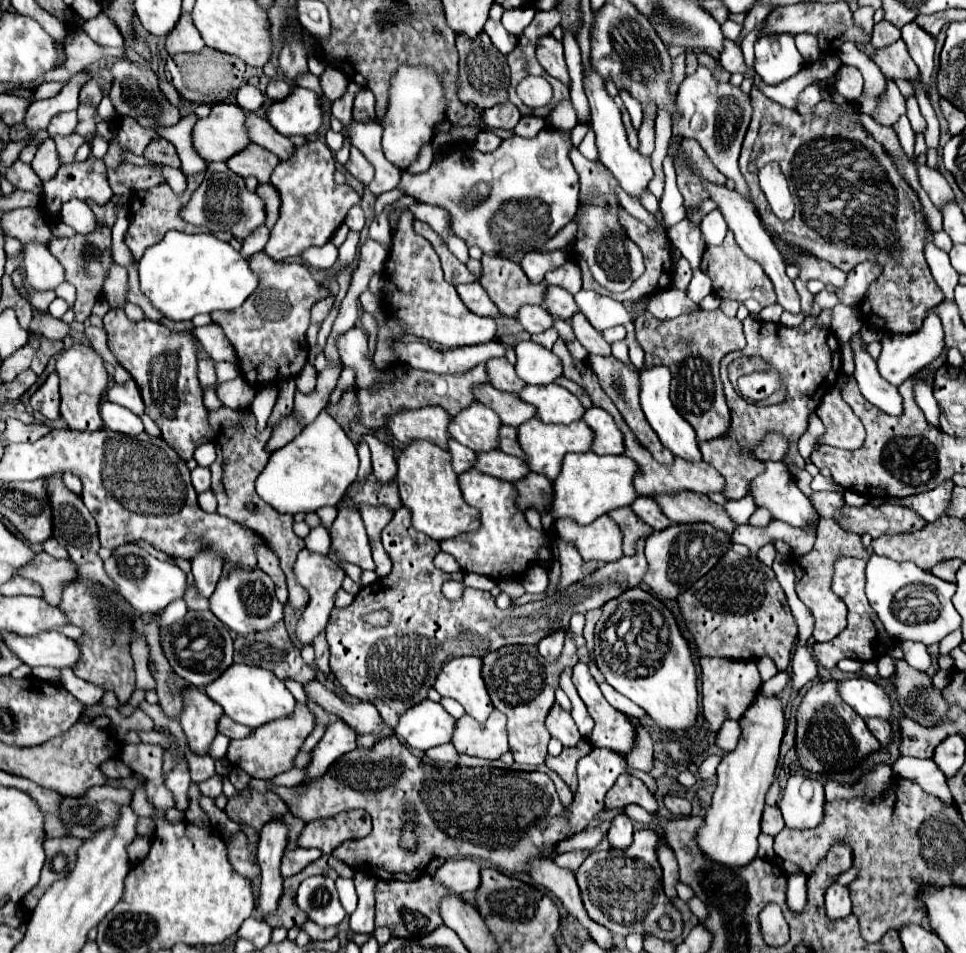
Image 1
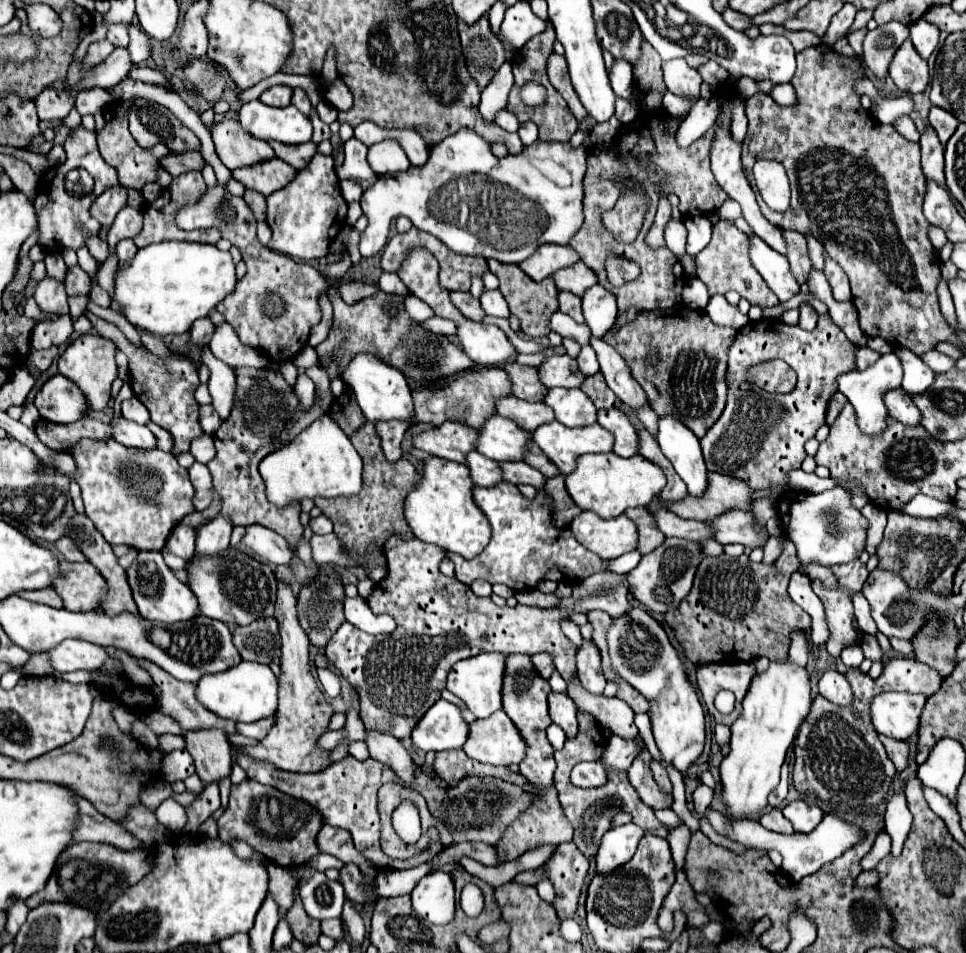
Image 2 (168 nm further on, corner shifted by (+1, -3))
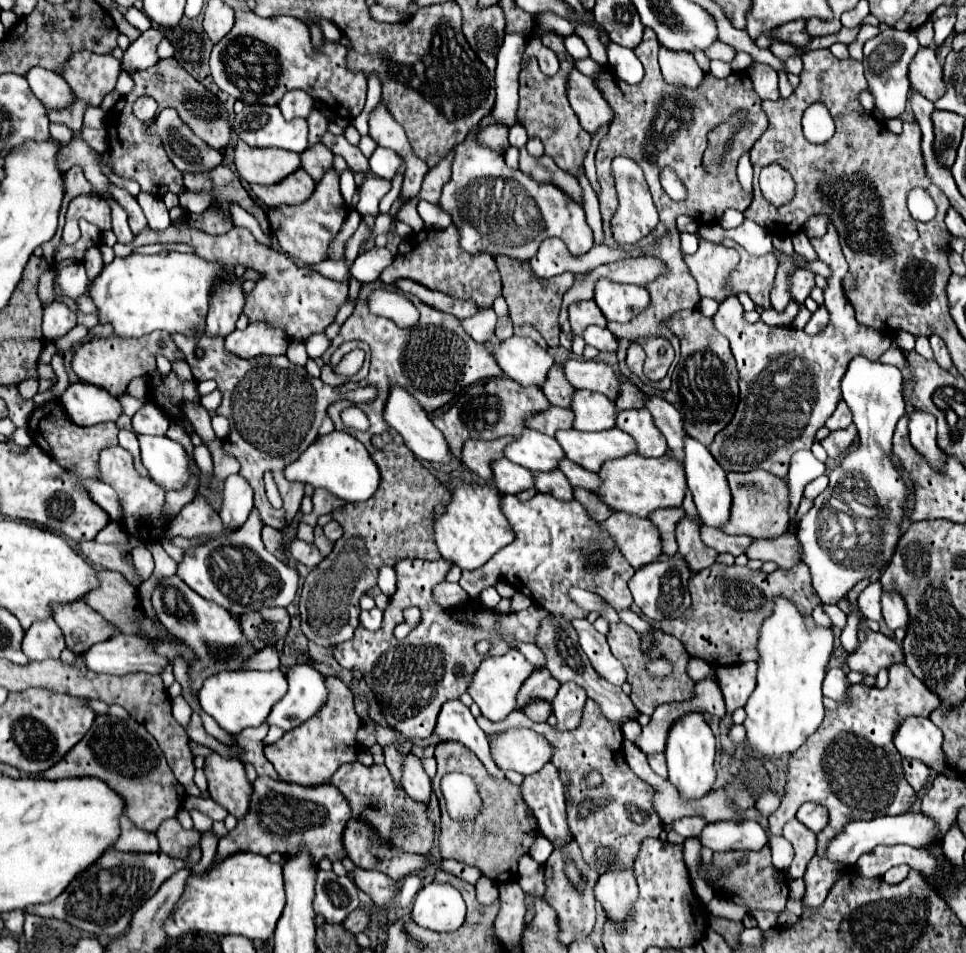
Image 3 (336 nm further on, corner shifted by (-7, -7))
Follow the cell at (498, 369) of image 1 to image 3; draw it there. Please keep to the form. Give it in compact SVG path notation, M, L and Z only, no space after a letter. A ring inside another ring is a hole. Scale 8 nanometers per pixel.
M555 365L551 367L551 371L547 373L547 379L543 381L541 391L545 393L545 397L549 399L551 405L557 407L569 407L571 405L571 395L573 395L573 387L567 383L565 375L563 375L563 367Z

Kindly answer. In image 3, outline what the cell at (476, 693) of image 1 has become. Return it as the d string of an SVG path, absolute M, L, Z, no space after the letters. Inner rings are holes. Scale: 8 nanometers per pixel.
M509 651L503 657L485 657L469 683L467 693L473 697L473 701L479 705L481 713L489 721L503 721L511 711L515 711L519 687L531 673L533 673L531 663L519 651Z

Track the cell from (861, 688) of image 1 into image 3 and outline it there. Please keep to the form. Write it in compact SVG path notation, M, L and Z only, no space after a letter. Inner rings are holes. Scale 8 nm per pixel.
M907 717L903 723L899 723L899 729L895 731L895 747L903 757L919 759L927 767L935 769L937 773L945 773L949 767L943 759L941 751L943 735L941 731L931 723L929 717Z

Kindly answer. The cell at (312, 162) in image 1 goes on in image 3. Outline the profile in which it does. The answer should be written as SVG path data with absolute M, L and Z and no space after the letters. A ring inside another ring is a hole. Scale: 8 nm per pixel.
M329 169L321 181L317 181L313 195L299 203L299 205L279 205L271 207L267 211L269 223L271 223L271 233L277 237L283 253L291 255L291 259L297 259L305 265L321 263L327 259L329 247L339 233L341 225L345 223L349 213L349 207L345 205L345 199L341 197L339 191L339 173L335 169Z

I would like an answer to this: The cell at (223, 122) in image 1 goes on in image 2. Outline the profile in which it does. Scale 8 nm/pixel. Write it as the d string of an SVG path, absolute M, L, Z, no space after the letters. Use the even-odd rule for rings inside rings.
M225 119L217 123L211 135L219 159L231 171L239 167L251 167L255 163L263 163L275 157L271 145L267 141L255 139L253 135L247 135L247 131L239 127L237 119Z

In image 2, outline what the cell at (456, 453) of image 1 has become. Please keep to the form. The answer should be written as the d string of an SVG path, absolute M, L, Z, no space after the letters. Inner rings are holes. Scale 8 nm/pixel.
M471 451L467 455L467 467L471 471L471 479L479 487L493 487L503 481L503 471L499 467L499 461L493 461L479 451Z

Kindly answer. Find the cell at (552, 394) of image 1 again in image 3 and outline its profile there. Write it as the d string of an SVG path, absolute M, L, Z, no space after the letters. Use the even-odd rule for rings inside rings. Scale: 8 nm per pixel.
M575 391L573 401L571 401L571 411L575 415L573 419L573 427L579 431L605 431L615 427L615 405L601 393L593 393L593 391Z

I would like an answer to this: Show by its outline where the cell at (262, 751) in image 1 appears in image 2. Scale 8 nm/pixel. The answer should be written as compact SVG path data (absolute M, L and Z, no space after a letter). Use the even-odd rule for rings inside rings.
M279 583L279 591L277 591L277 601L275 601L275 619L279 623L279 631L281 631L281 675L279 675L279 709L277 709L277 721L273 725L273 729L267 733L267 737L255 745L255 747L243 747L243 753L251 755L253 759L261 759L261 761L269 761L275 767L283 769L283 771L291 771L291 773L317 773L327 769L327 765L331 765L331 751L323 751L317 747L317 741L323 733L327 733L329 729L329 719L333 715L331 705L327 703L323 691L319 691L317 687L317 679L311 673L311 659L309 659L309 639L305 635L305 631L299 625L297 619L297 609L295 609L297 599L293 597L289 585Z

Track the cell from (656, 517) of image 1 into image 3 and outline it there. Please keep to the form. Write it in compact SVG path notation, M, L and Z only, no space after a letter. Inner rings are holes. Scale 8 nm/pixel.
M701 525L701 539L707 547L719 551L719 553L731 553L731 555L741 555L745 553L745 547L751 543L751 537L747 535L727 535L721 529Z

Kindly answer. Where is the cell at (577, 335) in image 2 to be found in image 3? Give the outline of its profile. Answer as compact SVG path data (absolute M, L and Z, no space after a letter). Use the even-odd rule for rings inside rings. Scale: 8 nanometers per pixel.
M591 325L583 331L583 339L587 345L597 347L599 351L617 351L617 337L611 335L611 331L607 331L605 327L597 327Z

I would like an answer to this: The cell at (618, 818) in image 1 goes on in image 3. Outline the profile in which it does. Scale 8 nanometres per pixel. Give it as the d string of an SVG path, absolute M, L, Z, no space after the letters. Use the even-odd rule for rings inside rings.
M633 869L603 873L595 885L595 899L601 901L603 909L611 919L621 923L627 911L637 901L637 883Z

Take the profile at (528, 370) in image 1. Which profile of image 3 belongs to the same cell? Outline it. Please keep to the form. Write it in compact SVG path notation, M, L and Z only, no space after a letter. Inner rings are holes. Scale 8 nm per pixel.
M569 359L563 365L567 381L575 389L587 389L587 391L597 391L609 397L611 401L617 397L619 389L619 379L613 373L613 369L605 363L597 361L585 361L585 359Z

